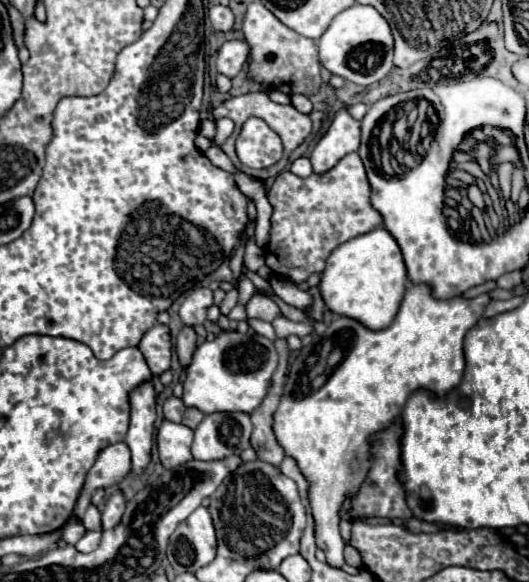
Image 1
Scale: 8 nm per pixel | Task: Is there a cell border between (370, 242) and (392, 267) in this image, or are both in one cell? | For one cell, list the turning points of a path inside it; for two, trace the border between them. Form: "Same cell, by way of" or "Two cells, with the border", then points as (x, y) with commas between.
Same cell, by way of (385, 264)

